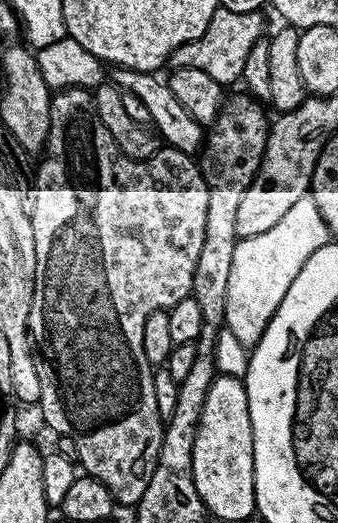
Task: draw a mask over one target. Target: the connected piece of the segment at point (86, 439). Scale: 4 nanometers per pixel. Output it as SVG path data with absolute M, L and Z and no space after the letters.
M66 88L53 95L48 143L44 145L40 158L34 172L36 197L30 200L36 277L34 278L34 302L30 302L28 319L28 335L31 347L34 349L38 382L42 382L38 411L44 415L45 422L56 431L57 437L68 436L74 442L74 446L78 446L76 460L79 467L87 475L102 482L102 486L110 490L113 501L117 505L135 506L142 498L142 494L146 494L146 486L150 486L150 478L154 474L158 454L162 450L166 423L165 417L161 416L158 410L158 401L154 398L154 366L146 358L146 350L142 350L142 326L146 326L146 318L150 318L152 312L173 308L178 302L192 295L198 256L202 254L202 244L206 242L206 214L210 207L210 190L204 180L201 165L197 161L195 164L192 161L195 159L187 152L179 152L177 148L164 146L145 160L135 160L127 156L116 145L114 138L110 138L110 130L102 126L96 113L93 93L86 88Z

